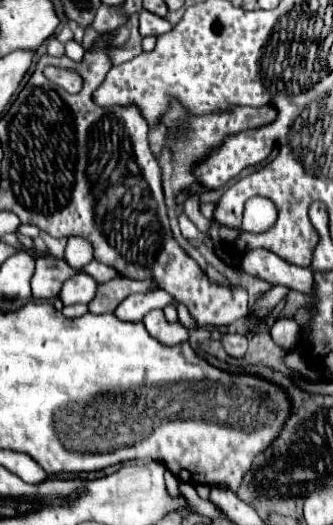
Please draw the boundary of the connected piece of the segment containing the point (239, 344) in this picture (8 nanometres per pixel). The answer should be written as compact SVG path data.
M219 333L219 339L223 341L223 347L227 351L227 355L231 357L241 357L245 351L247 351L247 341L245 341L245 335L221 335Z

